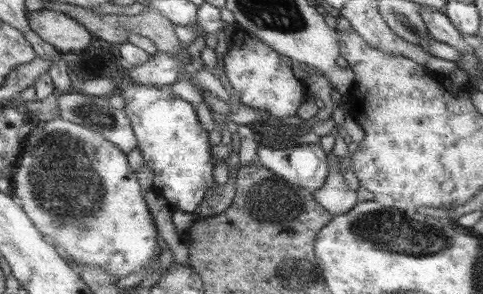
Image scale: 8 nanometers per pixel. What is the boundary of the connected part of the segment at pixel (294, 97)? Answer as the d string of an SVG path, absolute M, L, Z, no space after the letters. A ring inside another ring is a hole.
M245 35L245 41L237 47L227 47L223 57L225 74L245 106L262 109L273 118L293 117L305 101L303 83L291 73L292 60L269 47L255 35Z

